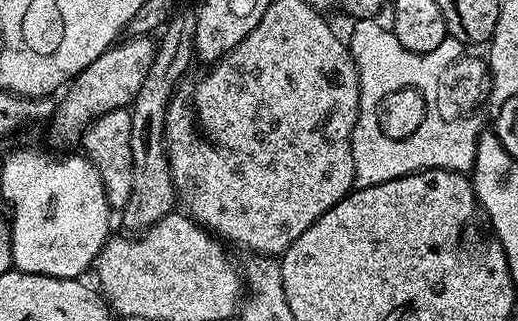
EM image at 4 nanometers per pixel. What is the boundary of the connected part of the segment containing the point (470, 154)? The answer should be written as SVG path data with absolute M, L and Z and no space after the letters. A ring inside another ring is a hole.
M376 19L359 20L352 26L353 33L347 36L349 53L353 56L353 61L361 74L361 89L359 90L359 110L357 111L357 121L355 130L351 134L351 158L355 158L355 184L357 188L366 188L379 182L387 182L395 178L403 178L412 172L422 172L424 168L438 168L439 170L451 170L452 172L472 173L473 163L477 161L477 142L481 139L482 132L478 128L473 128L473 124L441 124L441 116L437 116L437 76L441 76L441 68L451 66L456 60L463 56L463 46L457 40L446 38L435 46L435 50L430 52L412 52L395 38L395 34L388 28L380 28Z

